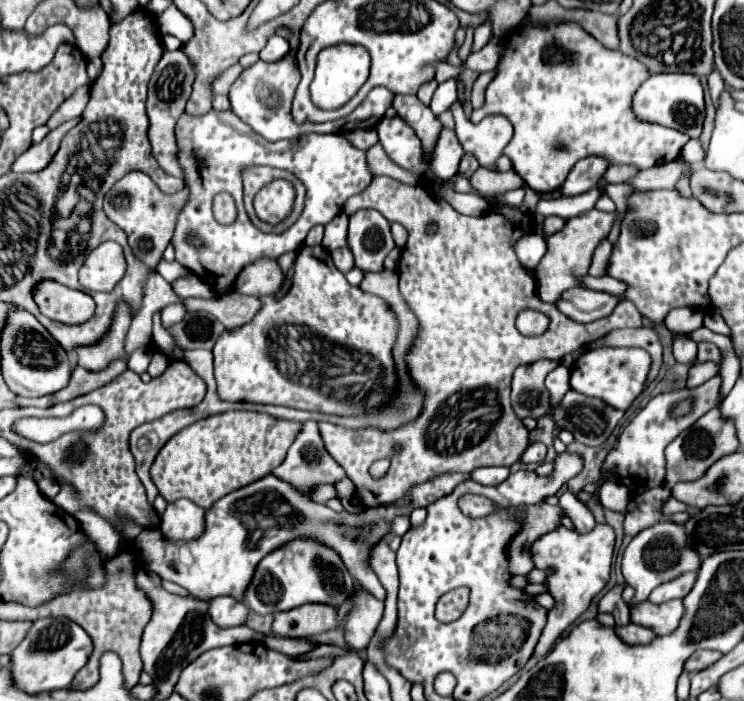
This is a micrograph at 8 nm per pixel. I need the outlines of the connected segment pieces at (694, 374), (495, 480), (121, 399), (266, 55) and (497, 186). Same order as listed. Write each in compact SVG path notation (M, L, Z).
M695 362L691 368L689 368L689 378L687 378L687 386L689 388L695 388L699 384L703 384L705 380L713 378L719 374L719 364L713 364L713 362Z
M475 468L469 478L471 480L477 480L479 484L485 484L485 486L497 486L501 484L505 478L509 476L509 468Z
M171 361L161 376L153 378L147 384L135 372L125 370L121 376L117 376L117 380L109 382L105 388L89 392L89 394L85 394L85 396L81 396L77 400L71 400L71 402L65 402L65 404L55 404L51 408L25 408L25 416L41 416L41 418L57 416L57 418L65 418L73 410L77 410L79 406L97 404L97 406L101 406L101 410L105 414L103 426L99 430L95 430L95 432L69 432L69 434L63 434L57 440L45 444L45 446L43 444L25 444L25 454L37 458L41 464L51 468L51 472L55 476L63 480L63 484L60 485L61 490L53 502L59 508L63 508L65 512L73 515L82 508L92 508L101 518L105 518L117 532L121 530L121 524L125 520L137 522L137 526L141 526L141 528L155 528L155 526L159 526L159 514L151 512L153 506L147 502L145 488L143 488L141 480L137 478L137 474L135 474L135 460L133 460L133 454L129 452L129 434L131 434L133 428L137 428L137 426L141 426L145 422L157 420L157 418L161 418L161 416L165 416L165 414L169 414L173 410L189 408L191 404L199 404L203 400L203 396L205 396L205 382L197 374L193 374L193 370L185 361Z
M273 36L267 40L265 48L259 52L259 58L265 62L275 62L275 60L281 60L287 52L289 52L287 40L281 36Z
M479 168L471 176L471 186L483 194L497 194L497 192L507 192L513 188L519 188L523 184L521 176L517 172L491 172L485 168Z

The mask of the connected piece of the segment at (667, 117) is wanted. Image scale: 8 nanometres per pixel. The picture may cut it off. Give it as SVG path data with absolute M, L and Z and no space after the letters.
M651 74L633 96L633 114L639 120L661 124L685 132L691 138L697 138L703 128L705 104L703 104L703 86L697 76L689 74Z

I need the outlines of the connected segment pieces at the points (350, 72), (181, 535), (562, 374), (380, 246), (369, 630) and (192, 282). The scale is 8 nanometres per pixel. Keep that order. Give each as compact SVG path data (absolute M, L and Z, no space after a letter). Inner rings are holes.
M337 44L333 48L323 48L317 56L315 80L311 84L311 98L323 110L333 110L349 102L355 92L363 86L369 76L369 52L361 44Z
M177 500L167 504L159 530L169 540L193 540L203 532L205 510L193 504L191 500Z
M559 364L553 372L549 372L549 376L545 380L545 386L547 386L549 394L551 394L553 404L559 404L563 400L563 396L567 394L567 390L571 388L569 386L569 372L571 370L567 366L563 366L563 364Z
M361 210L349 216L349 248L355 256L355 266L365 272L381 272L385 256L395 248L389 222L377 210Z
M369 592L355 596L355 608L345 618L345 640L353 650L361 650L369 644L375 628L383 618L383 602Z
M189 274L189 276L175 280L173 290L179 298L213 298L215 296L213 290L209 288L209 284L199 280L195 274Z

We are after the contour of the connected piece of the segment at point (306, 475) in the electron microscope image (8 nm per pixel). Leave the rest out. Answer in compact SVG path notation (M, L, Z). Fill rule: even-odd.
M305 422L303 424L303 430L299 432L297 440L289 448L287 458L271 474L277 476L279 480L285 480L285 482L293 484L293 488L301 490L301 494L305 494L305 496L309 496L309 492L317 484L337 484L341 478L345 478L345 470L333 460L333 456L329 456L329 452L323 446L317 422Z

